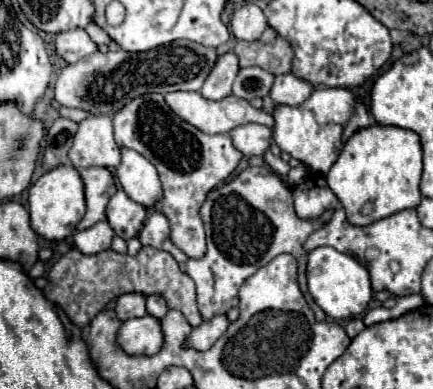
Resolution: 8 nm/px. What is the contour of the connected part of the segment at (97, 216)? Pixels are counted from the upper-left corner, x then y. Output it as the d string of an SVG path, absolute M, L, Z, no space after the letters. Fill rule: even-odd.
M108 167L80 169L86 187L86 215L78 223L78 229L90 229L94 223L104 221L108 199L116 193L116 177Z

